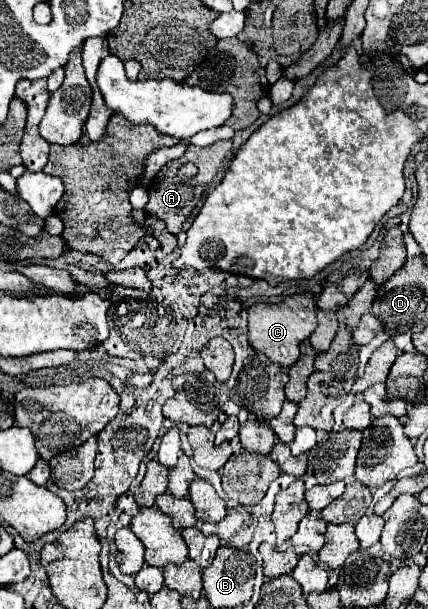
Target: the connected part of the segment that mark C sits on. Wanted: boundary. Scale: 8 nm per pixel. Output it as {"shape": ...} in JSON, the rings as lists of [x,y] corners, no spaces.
{"shape":[[[297,293],[277,305],[253,305],[249,309],[249,345],[257,353],[265,353],[271,363],[277,363],[279,367],[291,367],[299,357],[301,341],[305,341],[317,327],[315,311],[317,307],[313,293]]]}

